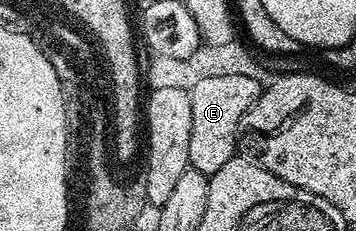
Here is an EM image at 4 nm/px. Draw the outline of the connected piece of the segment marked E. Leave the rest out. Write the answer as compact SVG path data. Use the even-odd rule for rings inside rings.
M214 76L194 83L191 98L191 136L189 165L192 169L212 176L238 153L237 129L239 120L255 104L261 94L262 83L248 76Z

